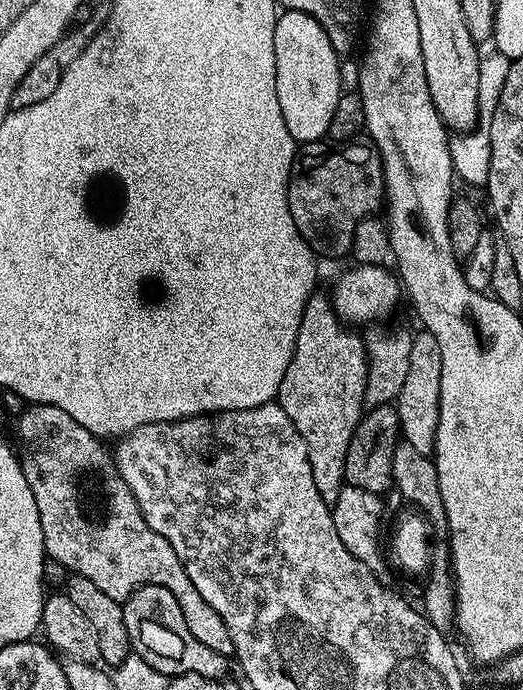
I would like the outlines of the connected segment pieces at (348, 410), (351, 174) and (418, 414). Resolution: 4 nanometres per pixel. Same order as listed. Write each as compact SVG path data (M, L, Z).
M313 294L302 310L302 322L298 322L298 338L294 346L294 354L290 358L290 366L286 366L286 374L282 374L282 386L278 393L278 403L282 406L282 410L286 410L286 418L290 418L290 422L294 422L298 434L302 434L302 442L306 442L306 454L310 458L310 470L314 474L314 486L318 486L318 494L322 494L322 498L330 506L338 498L341 488L345 487L346 450L350 446L350 438L354 434L356 423L360 421L361 415L366 408L364 395L366 394L367 386L368 356L365 348L365 337L363 335L359 336L356 332L359 331L346 326L345 321L341 320L340 313L333 308L332 301L327 295Z
M360 142L305 144L292 165L292 177L288 180L290 218L294 218L298 234L302 234L313 253L347 257L358 224L385 203L380 152L371 142L356 143Z
M423 330L417 331L410 346L410 368L407 371L406 382L396 396L394 407L400 419L400 436L403 443L414 446L418 454L433 455L440 417L441 386L442 354L438 350L438 338Z

